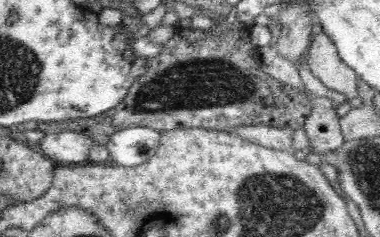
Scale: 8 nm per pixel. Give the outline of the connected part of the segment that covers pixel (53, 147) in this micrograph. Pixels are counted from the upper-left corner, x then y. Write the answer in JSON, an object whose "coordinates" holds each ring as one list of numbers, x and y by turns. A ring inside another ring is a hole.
{"coordinates":[[46,132,40,142,42,153,56,164,75,165,88,159,94,141,77,132]]}

